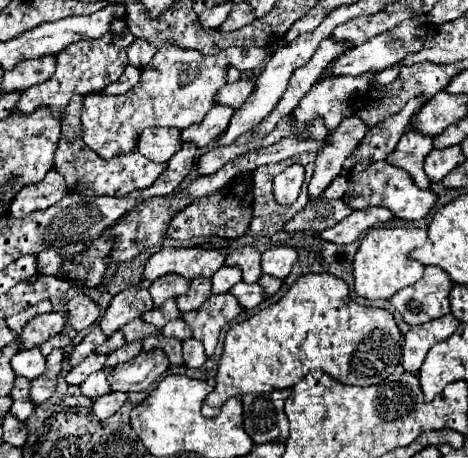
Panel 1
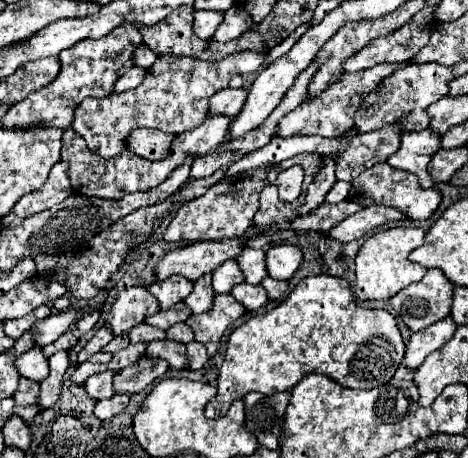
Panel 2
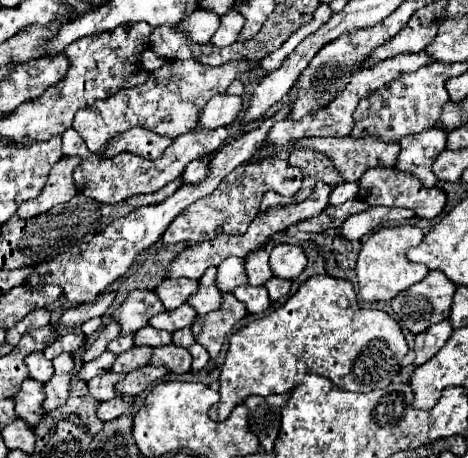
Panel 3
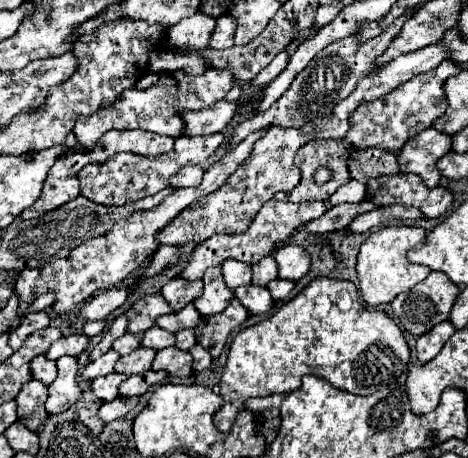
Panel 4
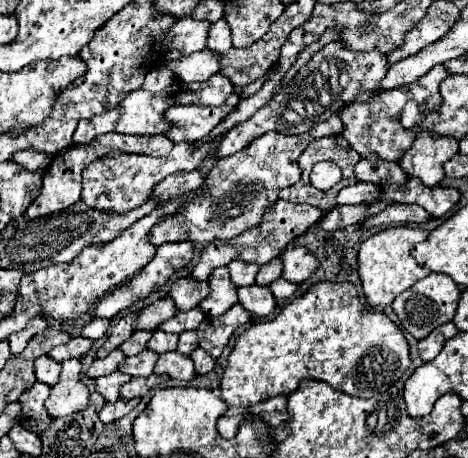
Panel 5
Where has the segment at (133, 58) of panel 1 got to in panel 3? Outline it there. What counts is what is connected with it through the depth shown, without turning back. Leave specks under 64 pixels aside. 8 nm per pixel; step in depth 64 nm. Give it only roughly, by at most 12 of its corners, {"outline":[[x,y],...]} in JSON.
{"outline":[[152,50],[142,56],[144,70],[160,68],[164,58],[156,56]]}

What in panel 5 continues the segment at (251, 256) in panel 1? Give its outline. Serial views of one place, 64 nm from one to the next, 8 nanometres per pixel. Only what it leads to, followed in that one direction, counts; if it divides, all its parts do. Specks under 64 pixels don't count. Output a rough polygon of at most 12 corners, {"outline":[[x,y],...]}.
{"outline":[[270,260],[256,274],[258,286],[270,286],[282,274],[282,262]]}

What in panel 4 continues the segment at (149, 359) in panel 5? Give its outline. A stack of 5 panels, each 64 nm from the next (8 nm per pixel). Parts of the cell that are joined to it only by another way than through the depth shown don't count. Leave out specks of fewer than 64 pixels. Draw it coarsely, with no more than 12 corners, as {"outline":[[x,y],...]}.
{"outline":[[136,348],[114,370],[126,376],[150,370],[156,350]]}

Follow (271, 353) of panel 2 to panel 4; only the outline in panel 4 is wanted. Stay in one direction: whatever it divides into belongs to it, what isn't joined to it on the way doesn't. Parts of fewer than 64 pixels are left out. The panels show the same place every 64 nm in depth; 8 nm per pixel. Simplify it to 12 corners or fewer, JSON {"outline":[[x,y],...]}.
{"outline":[[314,278],[234,336],[214,424],[304,374],[368,396],[410,350],[352,282]]}

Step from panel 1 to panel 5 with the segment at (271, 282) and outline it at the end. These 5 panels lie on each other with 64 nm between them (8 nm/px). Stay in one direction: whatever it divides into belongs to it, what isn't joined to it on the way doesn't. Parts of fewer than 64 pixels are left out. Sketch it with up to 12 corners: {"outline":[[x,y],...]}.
{"outline":[[280,278],[270,284],[276,300],[288,300],[296,284]]}

